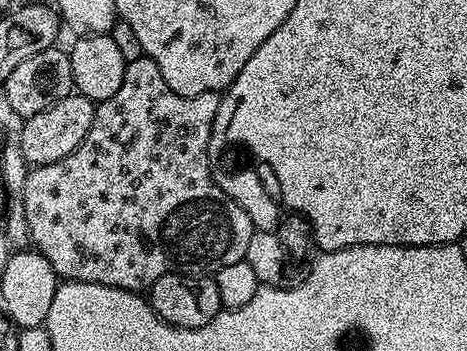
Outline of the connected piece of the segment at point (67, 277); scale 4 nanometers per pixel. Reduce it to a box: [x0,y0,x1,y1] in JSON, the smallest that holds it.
[21,57,256,293]

